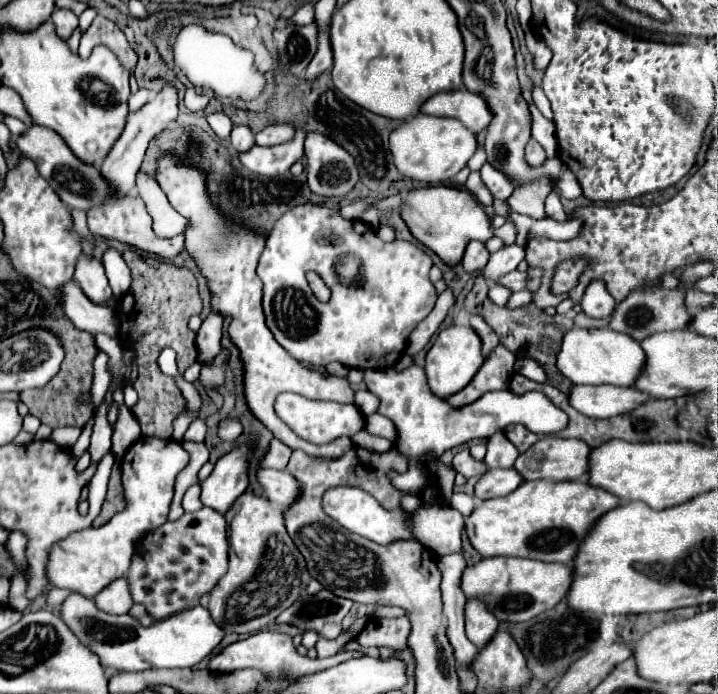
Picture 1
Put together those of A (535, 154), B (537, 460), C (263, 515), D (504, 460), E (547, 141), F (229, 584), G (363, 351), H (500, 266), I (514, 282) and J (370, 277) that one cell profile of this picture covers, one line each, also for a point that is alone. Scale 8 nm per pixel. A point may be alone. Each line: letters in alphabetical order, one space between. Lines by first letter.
A
B
C F
D
E
G J
H
I

